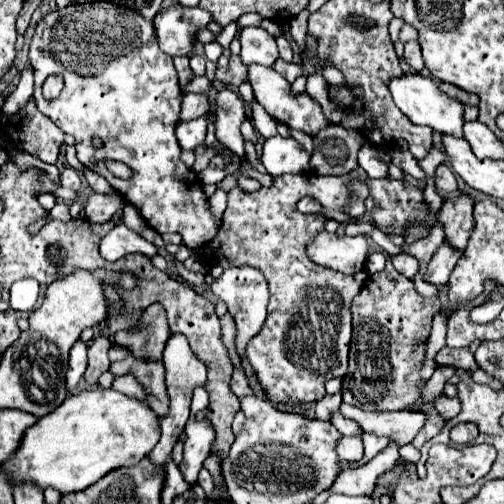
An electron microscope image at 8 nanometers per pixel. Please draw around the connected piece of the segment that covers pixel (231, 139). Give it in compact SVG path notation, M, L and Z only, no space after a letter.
M221 90L217 94L215 104L217 104L217 120L215 120L217 140L241 158L245 154L245 142L239 128L247 118L245 102L241 100L239 94L231 90Z

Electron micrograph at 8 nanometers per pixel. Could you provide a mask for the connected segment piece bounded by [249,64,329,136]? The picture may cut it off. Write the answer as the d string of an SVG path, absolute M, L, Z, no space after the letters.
M251 64L249 66L249 82L253 86L253 92L255 92L255 98L257 102L261 102L265 106L265 110L279 122L283 122L285 126L291 126L291 128L297 128L297 130L303 130L311 136L315 136L321 128L329 126L329 122L325 120L323 112L321 112L321 106L319 102L315 102L309 94L301 94L301 96L293 96L291 94L291 88L289 88L289 82L277 74L273 68L267 68L267 66L259 66L259 64Z

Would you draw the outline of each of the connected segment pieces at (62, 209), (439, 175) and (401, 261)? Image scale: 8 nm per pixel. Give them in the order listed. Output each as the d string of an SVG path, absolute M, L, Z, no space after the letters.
M55 204L51 210L49 210L49 218L53 218L53 220L63 220L63 222L67 222L67 220L71 220L71 216L69 216L69 206L67 204Z
M441 164L435 172L435 186L443 192L455 192L457 190L457 178L453 174L453 170L445 164Z
M399 254L399 256L393 256L391 262L393 262L395 270L401 272L401 274L403 274L405 278L409 278L409 280L413 280L415 274L417 274L417 270L419 270L419 262L417 262L411 254Z

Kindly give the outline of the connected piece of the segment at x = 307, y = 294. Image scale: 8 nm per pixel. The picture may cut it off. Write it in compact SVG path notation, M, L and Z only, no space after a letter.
M357 168L355 172L347 176L319 176L315 172L305 174L283 174L273 178L271 186L263 186L259 192L243 192L241 188L233 188L229 192L227 210L223 214L223 226L215 240L199 248L199 258L203 260L215 260L219 266L253 266L257 268L267 284L269 284L269 312L263 330L251 344L247 346L247 358L251 366L257 370L259 382L265 386L269 400L275 404L287 404L287 406L299 406L317 402L325 396L325 382L329 378L343 378L347 372L347 354L349 354L349 342L351 342L351 300L361 292L361 284L355 282L353 276L343 276L339 272L331 272L325 268L319 268L317 264L311 264L303 252L303 244L315 236L315 232L325 228L325 218L319 214L301 214L295 204L303 196L315 196L321 206L343 210L343 206L349 200L347 184L353 180L365 180L367 174L363 168Z

